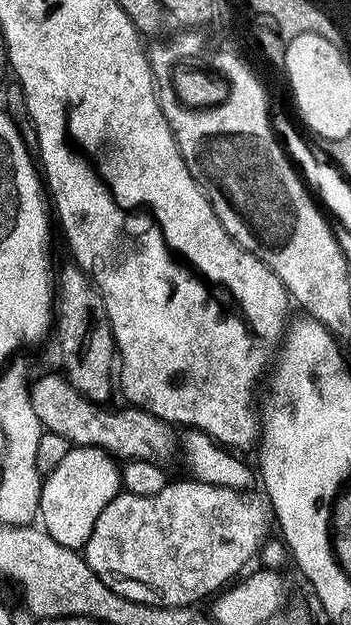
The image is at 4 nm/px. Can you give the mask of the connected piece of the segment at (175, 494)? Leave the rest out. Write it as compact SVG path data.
M171 480L158 494L119 492L107 503L104 511L100 511L84 550L86 566L117 593L124 595L124 599L145 605L193 606L201 597L209 598L229 586L243 572L241 569L259 556L259 549L268 537L267 502L261 496L253 497L250 491L187 480Z

